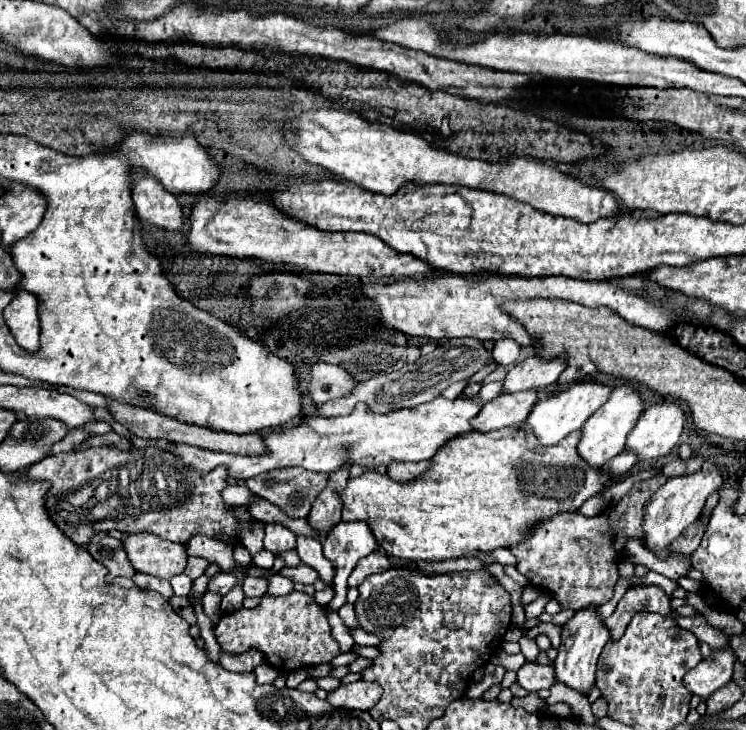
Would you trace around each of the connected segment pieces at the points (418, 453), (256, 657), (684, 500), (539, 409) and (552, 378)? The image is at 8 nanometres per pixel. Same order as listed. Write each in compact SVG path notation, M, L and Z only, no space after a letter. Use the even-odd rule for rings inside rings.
M443 396L433 398L427 404L419 404L415 408L391 410L385 414L375 414L367 404L357 404L349 416L333 416L333 418L309 418L301 420L297 426L283 430L265 430L261 438L267 446L265 454L259 456L239 456L227 452L213 452L207 448L197 448L195 460L185 464L201 474L207 474L215 466L225 466L229 476L235 480L247 480L261 472L269 472L275 468L299 466L313 472L335 472L345 464L359 464L363 468L389 466L393 462L421 462L429 460L441 444L445 444L451 436L461 432L471 432L469 420L481 410L481 406L467 398L447 400Z
M247 650L243 654L229 654L229 652L219 654L219 664L229 672L251 672L261 662L265 660L263 654L257 650Z
M703 462L703 468L699 472L695 472L695 474L669 478L657 492L653 492L651 500L645 504L645 516L643 516L643 544L645 544L645 548L649 552L653 552L657 558L667 560L669 554L671 554L669 544L687 526L691 526L699 518L699 514L701 514L701 510L705 506L705 500L721 484L723 484L723 474L711 462Z
M577 382L573 384L569 390L563 390L539 404L533 406L531 414L527 416L525 424L531 426L533 436L539 440L539 444L543 446L553 446L557 442L561 442L567 434L579 430L583 426L583 422L601 406L605 404L605 400L609 398L611 388L603 386L603 384L595 384L595 382Z
M531 356L519 364L515 364L503 380L503 394L513 394L521 390L545 390L555 384L559 374L565 370L565 358L541 360L539 356Z

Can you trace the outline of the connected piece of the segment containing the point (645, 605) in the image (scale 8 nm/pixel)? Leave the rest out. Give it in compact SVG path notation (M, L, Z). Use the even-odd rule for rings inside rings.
M633 586L633 588L629 588L625 592L625 596L621 598L621 602L617 604L615 612L605 620L605 624L611 632L611 640L619 640L623 636L629 620L641 610L669 614L671 612L669 600L671 598L659 586Z

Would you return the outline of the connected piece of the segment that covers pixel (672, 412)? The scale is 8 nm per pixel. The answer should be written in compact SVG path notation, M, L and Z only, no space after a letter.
M655 404L647 408L627 436L625 450L635 452L637 460L667 456L679 442L685 416L675 404Z

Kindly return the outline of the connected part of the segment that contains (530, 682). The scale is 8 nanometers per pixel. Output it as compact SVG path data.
M525 662L517 670L517 682L527 690L527 692L537 692L543 688L549 688L555 680L555 670L551 666L543 666L537 662Z

